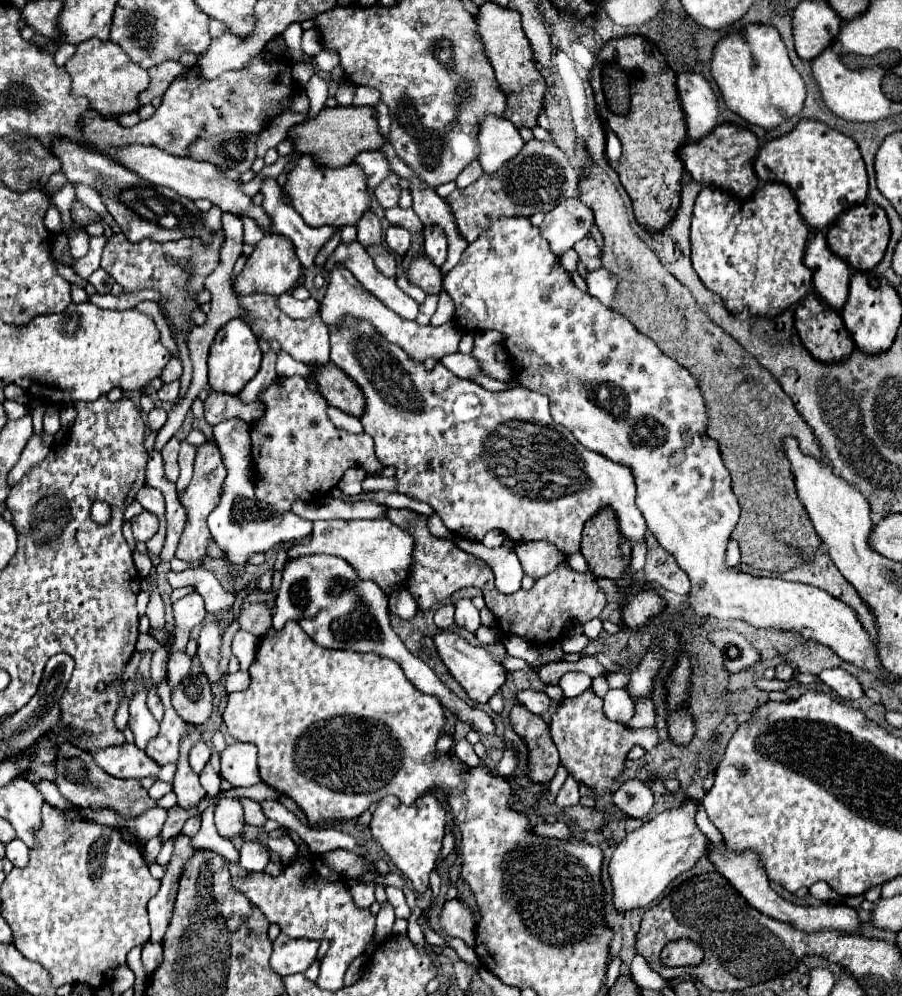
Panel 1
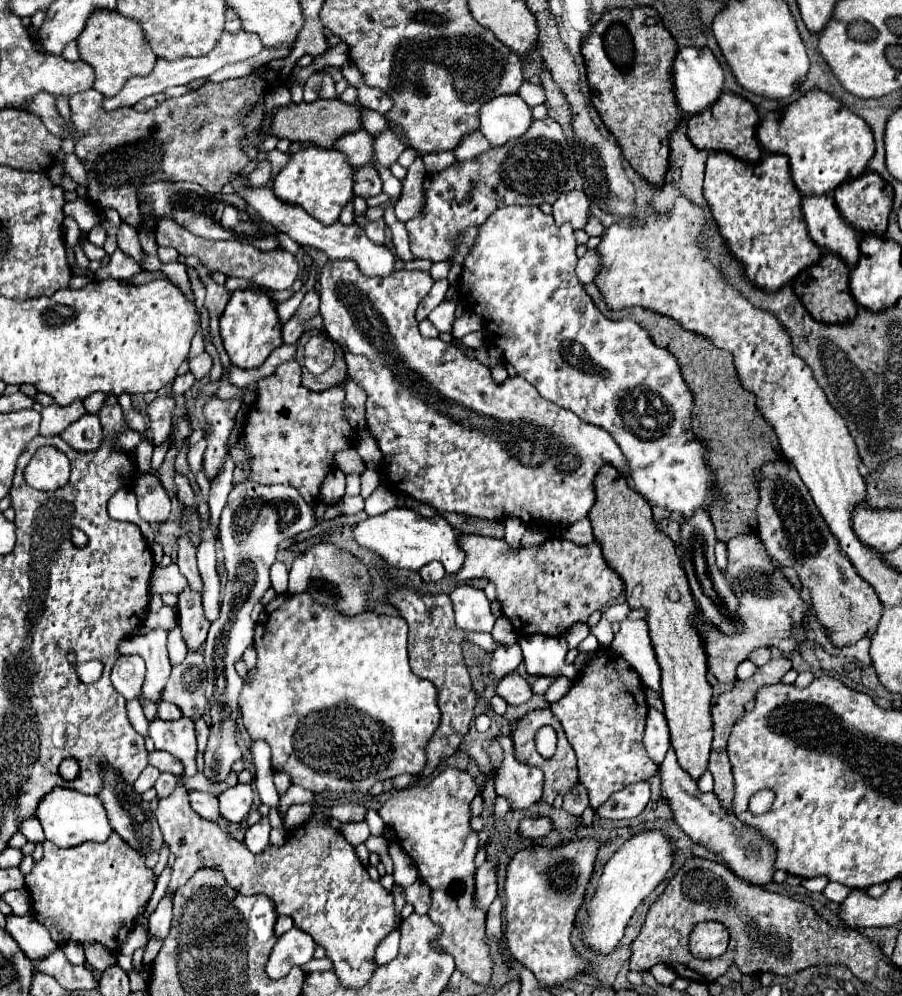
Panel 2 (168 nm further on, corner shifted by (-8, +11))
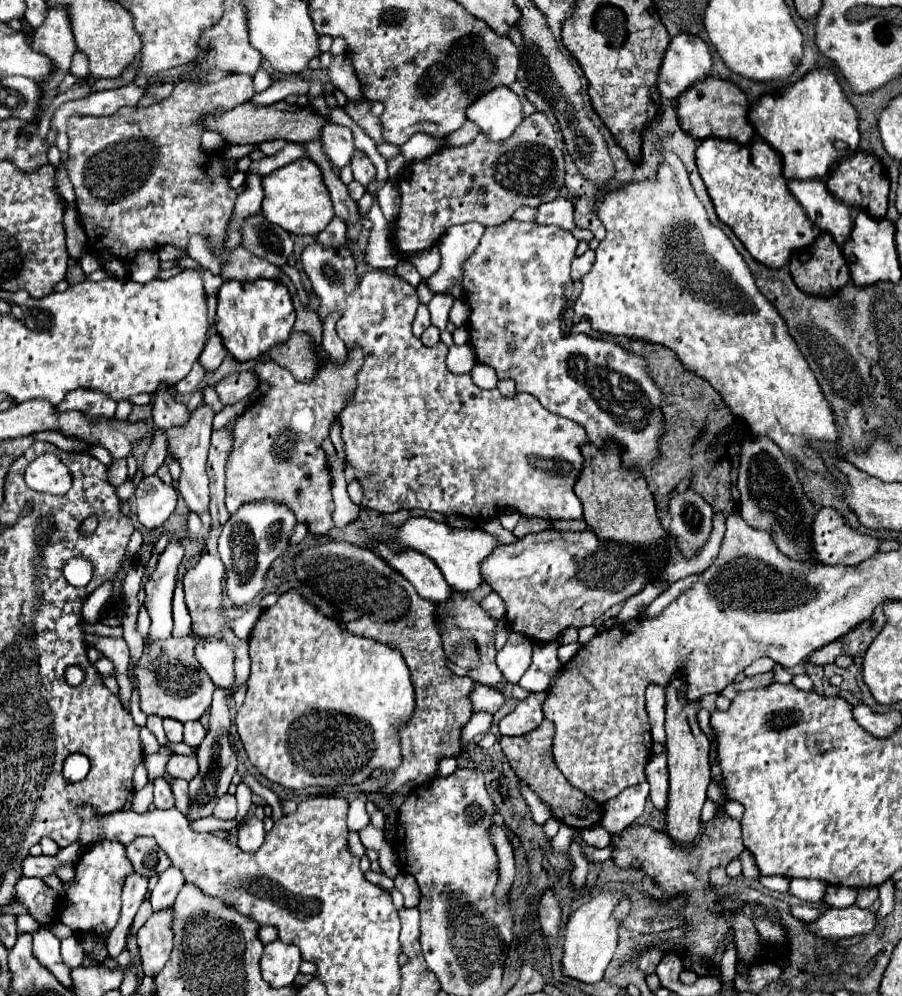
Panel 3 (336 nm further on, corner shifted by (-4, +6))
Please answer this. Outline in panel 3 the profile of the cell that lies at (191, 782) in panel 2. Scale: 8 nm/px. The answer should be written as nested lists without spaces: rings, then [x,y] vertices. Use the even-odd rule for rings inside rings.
[[[147,781],[147,785],[139,791],[135,791],[135,797],[133,797],[133,811],[137,813],[143,813],[149,809],[151,805],[151,789],[153,789],[153,781]]]

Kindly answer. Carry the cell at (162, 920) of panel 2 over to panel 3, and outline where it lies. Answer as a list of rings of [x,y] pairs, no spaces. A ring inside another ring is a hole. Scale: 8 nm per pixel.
[[[169,867],[167,871],[163,871],[159,875],[159,883],[155,885],[155,889],[151,893],[153,911],[167,911],[167,909],[171,909],[173,903],[175,903],[177,893],[183,887],[183,883],[185,883],[185,879],[183,879],[179,869]]]

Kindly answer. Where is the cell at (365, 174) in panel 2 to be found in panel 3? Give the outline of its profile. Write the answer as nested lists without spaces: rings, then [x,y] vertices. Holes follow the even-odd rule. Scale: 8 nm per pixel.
[[[355,151],[353,161],[351,161],[351,169],[353,169],[353,177],[363,185],[369,187],[369,183],[375,179],[375,167],[369,161],[369,157],[361,151]]]

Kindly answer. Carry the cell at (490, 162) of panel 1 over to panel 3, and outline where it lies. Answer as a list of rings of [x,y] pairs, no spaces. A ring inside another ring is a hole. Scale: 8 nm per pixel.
[[[493,89],[467,109],[467,119],[491,141],[505,141],[523,121],[521,99],[511,89]]]

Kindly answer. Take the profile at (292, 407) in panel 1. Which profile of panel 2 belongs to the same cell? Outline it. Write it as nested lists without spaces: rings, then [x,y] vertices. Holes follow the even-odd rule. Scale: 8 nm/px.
[[[289,360],[279,364],[271,376],[259,380],[257,402],[249,406],[245,418],[245,446],[249,448],[249,460],[235,466],[233,484],[241,484],[241,480],[253,480],[259,484],[291,484],[299,490],[307,504],[319,504],[319,488],[325,476],[333,470],[335,452],[353,446],[355,432],[349,422],[343,418],[343,398],[345,392],[341,386],[333,386],[323,392],[311,392],[301,384],[301,366],[297,360]]]

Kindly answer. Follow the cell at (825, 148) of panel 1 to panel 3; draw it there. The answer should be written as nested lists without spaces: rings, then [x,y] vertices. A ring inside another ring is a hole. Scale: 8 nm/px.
[[[815,69],[807,73],[801,81],[797,81],[793,87],[789,87],[783,95],[763,95],[757,105],[749,111],[749,123],[757,131],[757,135],[769,143],[783,159],[783,175],[789,181],[813,181],[813,179],[825,179],[831,175],[835,165],[841,161],[853,157],[857,153],[861,133],[857,127],[857,111],[853,105],[845,99],[841,85],[837,81],[837,75],[831,69]]]

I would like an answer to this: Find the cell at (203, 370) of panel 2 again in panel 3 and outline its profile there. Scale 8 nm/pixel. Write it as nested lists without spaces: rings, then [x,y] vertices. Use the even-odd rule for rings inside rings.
[[[215,333],[215,335],[211,335],[207,339],[207,343],[205,343],[205,347],[203,347],[203,351],[201,351],[197,361],[205,369],[205,373],[211,373],[221,365],[225,355],[227,355],[227,351],[225,351],[225,347],[221,343],[221,337]]]

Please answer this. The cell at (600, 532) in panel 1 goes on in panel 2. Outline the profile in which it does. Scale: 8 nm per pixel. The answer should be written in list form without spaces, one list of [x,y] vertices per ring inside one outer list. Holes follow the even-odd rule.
[[[605,464],[601,472],[597,472],[593,488],[595,504],[589,510],[589,520],[595,540],[601,544],[609,566],[623,578],[629,606],[645,608],[649,612],[647,624],[653,650],[661,666],[661,700],[671,728],[671,746],[677,754],[679,766],[693,780],[699,780],[707,770],[713,740],[711,686],[705,678],[705,652],[691,622],[695,600],[689,590],[681,558],[677,556],[673,540],[657,528],[649,502],[645,502],[645,498],[627,484],[617,468]]]

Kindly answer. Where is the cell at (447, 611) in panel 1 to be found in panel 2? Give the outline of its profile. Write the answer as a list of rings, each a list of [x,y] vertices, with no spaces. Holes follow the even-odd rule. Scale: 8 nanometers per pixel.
[[[393,586],[387,590],[387,602],[397,608],[399,616],[403,616],[409,624],[409,660],[411,670],[437,688],[437,704],[441,710],[441,722],[431,736],[429,744],[425,746],[425,772],[419,772],[421,778],[431,776],[443,760],[447,760],[463,742],[465,734],[469,732],[469,724],[473,720],[473,710],[477,704],[477,694],[473,690],[473,682],[469,678],[469,670],[463,660],[463,642],[479,644],[481,648],[499,648],[491,640],[491,634],[483,632],[461,632],[453,618],[453,606],[447,594],[425,594],[405,586]]]

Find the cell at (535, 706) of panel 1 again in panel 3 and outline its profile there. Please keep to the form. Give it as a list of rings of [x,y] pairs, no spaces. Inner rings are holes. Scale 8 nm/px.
[[[477,683],[473,693],[471,693],[471,701],[473,701],[473,711],[497,713],[505,703],[505,695],[493,687]]]

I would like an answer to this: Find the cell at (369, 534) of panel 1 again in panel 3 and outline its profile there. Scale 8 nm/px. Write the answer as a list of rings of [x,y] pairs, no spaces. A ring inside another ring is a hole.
[[[411,517],[403,525],[399,525],[391,537],[399,549],[413,549],[425,557],[429,557],[443,573],[449,587],[457,591],[473,591],[481,585],[479,563],[499,545],[497,537],[485,533],[481,529],[455,529],[447,523],[437,523],[429,517]]]

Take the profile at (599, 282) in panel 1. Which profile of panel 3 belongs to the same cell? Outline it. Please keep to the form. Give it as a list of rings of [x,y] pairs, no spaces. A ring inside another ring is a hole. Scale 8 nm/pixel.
[[[585,251],[581,257],[575,257],[573,263],[571,263],[571,277],[573,281],[579,281],[585,273],[589,273],[589,269],[593,267],[593,261],[595,261],[595,251]]]

